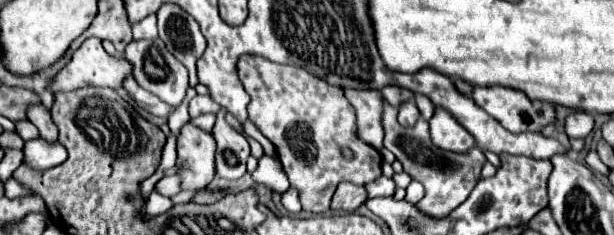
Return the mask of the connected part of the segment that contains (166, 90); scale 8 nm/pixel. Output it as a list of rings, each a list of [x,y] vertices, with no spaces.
[[[160,38],[158,40],[132,40],[126,46],[124,58],[132,64],[132,76],[144,90],[156,94],[162,102],[172,106],[172,110],[182,104],[186,90],[188,90],[188,70],[166,50]]]

